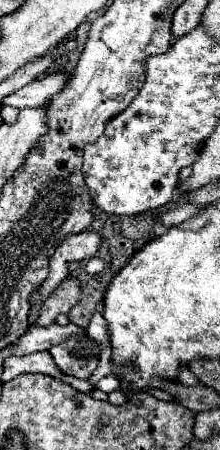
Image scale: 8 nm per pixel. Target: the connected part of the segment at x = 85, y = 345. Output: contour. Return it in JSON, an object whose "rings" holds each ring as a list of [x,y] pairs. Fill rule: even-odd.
{"rings":[[[89,335],[69,337],[67,341],[53,345],[49,353],[63,373],[79,379],[89,379],[99,365],[99,349]]]}

